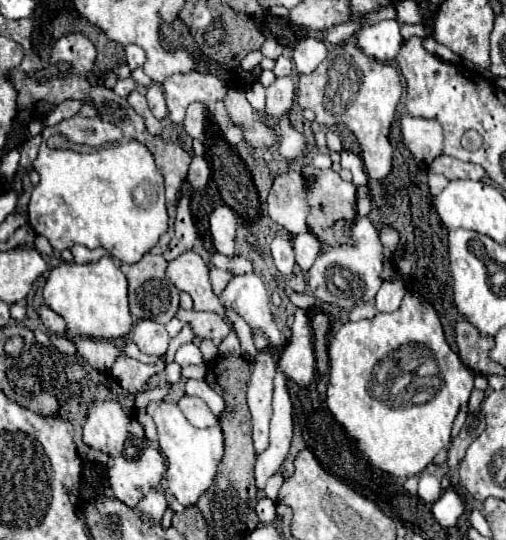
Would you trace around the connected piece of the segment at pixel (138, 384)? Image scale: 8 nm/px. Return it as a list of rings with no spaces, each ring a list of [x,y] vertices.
[[[120,354],[112,366],[112,374],[114,378],[120,382],[120,386],[132,394],[144,392],[146,390],[146,380],[160,372],[164,368],[164,362],[158,362],[154,366],[150,364],[142,364],[134,358],[128,358],[126,354]]]

